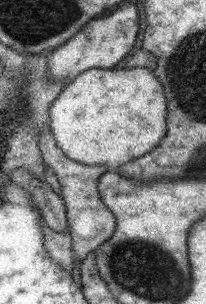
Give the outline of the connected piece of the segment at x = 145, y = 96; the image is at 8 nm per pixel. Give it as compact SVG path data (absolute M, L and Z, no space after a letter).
M144 67L131 69L90 69L78 75L66 85L66 92L54 100L50 106L50 126L58 148L70 160L84 165L104 165L106 170L118 171L126 162L148 154L156 148L166 136L166 119L169 105L162 84L158 78Z

